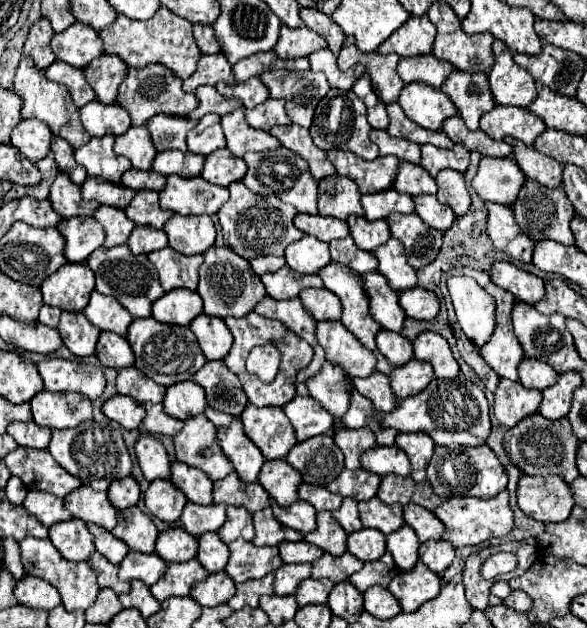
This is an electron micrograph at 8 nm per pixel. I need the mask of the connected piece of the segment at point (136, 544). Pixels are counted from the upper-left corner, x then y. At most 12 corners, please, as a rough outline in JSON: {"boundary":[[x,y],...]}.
{"boundary":[[137,506],[117,514],[111,534],[151,554],[159,532]]}

